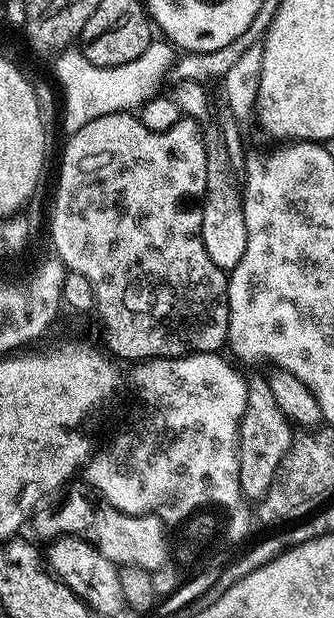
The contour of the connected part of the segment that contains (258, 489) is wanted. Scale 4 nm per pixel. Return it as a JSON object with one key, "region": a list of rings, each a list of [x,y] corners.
{"region":[[[264,378],[249,383],[245,412],[241,417],[241,428],[237,434],[237,456],[239,457],[239,481],[241,493],[246,500],[260,500],[269,491],[273,474],[279,469],[295,431],[283,410],[279,409],[274,394],[268,388]]]}

